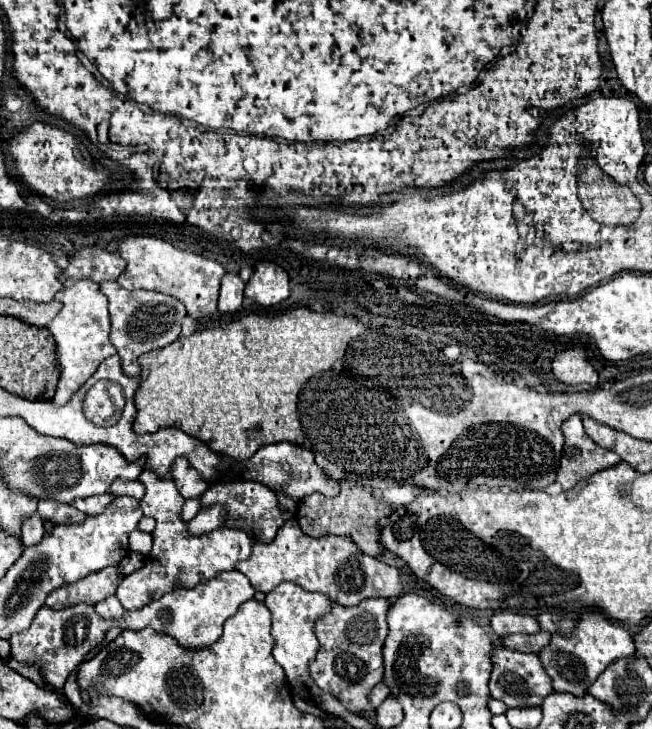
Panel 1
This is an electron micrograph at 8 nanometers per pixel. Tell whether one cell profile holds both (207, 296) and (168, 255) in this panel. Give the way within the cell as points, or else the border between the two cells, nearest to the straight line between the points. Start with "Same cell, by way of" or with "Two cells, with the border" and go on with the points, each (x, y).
Same cell, by way of (205, 293), (181, 279)

